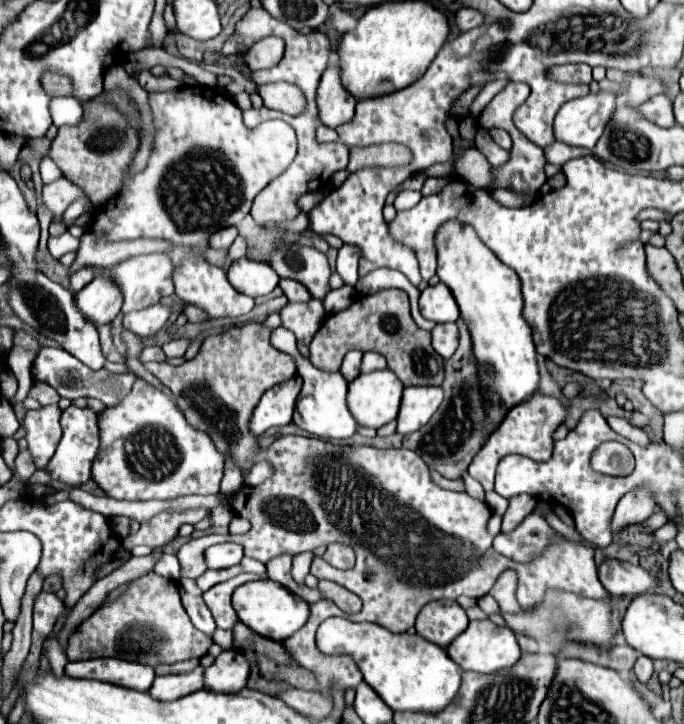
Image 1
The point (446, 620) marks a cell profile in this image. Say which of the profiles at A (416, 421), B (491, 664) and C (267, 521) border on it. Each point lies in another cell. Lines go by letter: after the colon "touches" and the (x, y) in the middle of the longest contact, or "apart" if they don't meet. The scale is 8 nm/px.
A: apart
B: touches (459, 634)
C: touches (431, 601)

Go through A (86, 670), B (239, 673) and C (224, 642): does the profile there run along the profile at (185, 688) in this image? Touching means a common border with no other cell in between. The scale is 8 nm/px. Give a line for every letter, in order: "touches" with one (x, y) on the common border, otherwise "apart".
A: touches (152, 683)
B: touches (204, 678)
C: apart

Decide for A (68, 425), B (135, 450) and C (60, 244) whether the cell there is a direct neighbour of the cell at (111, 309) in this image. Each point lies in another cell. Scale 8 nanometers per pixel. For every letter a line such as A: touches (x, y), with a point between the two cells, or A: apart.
A: apart
B: apart
C: apart

